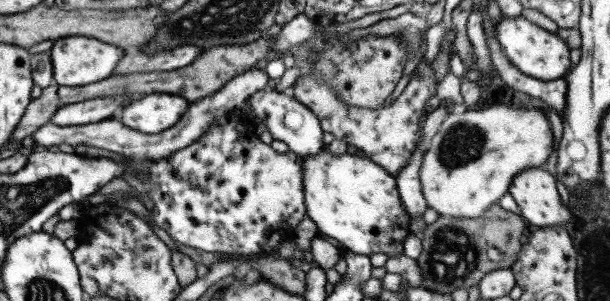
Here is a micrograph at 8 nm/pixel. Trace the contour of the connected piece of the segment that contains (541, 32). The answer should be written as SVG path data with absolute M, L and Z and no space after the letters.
M502 16L502 20L496 23L496 39L500 43L500 49L508 57L508 61L522 71L524 75L550 81L565 77L570 68L570 47L560 39L558 34L548 32L536 23L524 18Z

